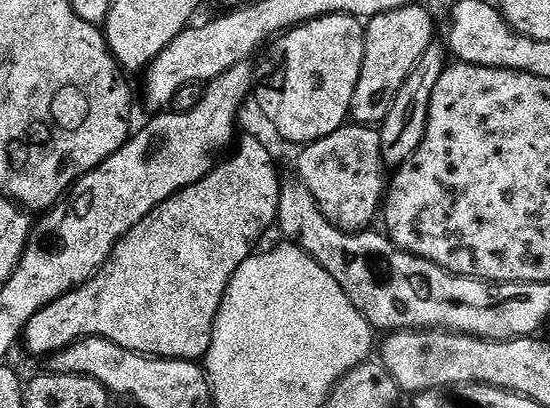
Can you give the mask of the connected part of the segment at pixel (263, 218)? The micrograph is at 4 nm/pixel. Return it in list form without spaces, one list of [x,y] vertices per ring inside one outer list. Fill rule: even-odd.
[[[245,135],[240,139],[241,136],[235,143],[237,152],[230,159],[222,158],[207,177],[203,177],[195,185],[175,193],[167,201],[163,201],[163,205],[159,205],[154,211],[147,213],[147,217],[143,217],[143,221],[139,221],[139,225],[135,225],[135,229],[131,229],[126,233],[115,245],[113,256],[103,264],[94,279],[88,279],[76,291],[69,292],[61,299],[56,299],[51,305],[44,307],[39,313],[35,313],[35,317],[31,317],[31,321],[25,326],[23,347],[25,343],[26,349],[31,354],[52,357],[57,352],[64,350],[65,347],[77,342],[77,340],[94,335],[100,339],[115,341],[115,345],[123,345],[123,349],[128,351],[134,351],[140,355],[152,355],[154,359],[204,360],[213,340],[213,326],[217,320],[217,314],[221,308],[227,285],[231,281],[231,277],[239,269],[239,265],[243,265],[243,261],[247,261],[250,255],[254,254],[256,247],[253,246],[264,237],[265,230],[269,226],[272,228],[276,224],[277,210],[279,209],[279,193],[281,192],[283,179],[282,176],[277,176],[277,167],[273,164],[272,153],[253,135]]]

